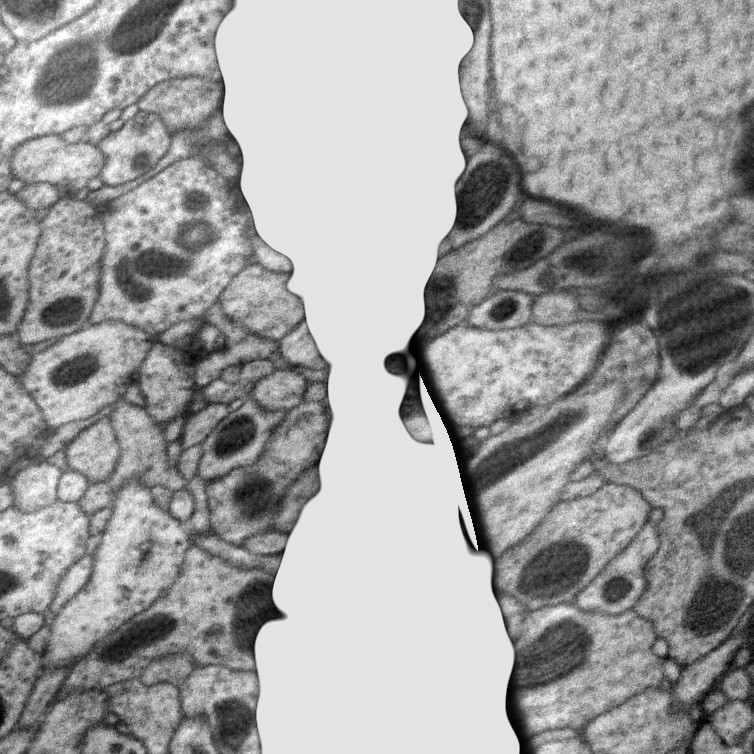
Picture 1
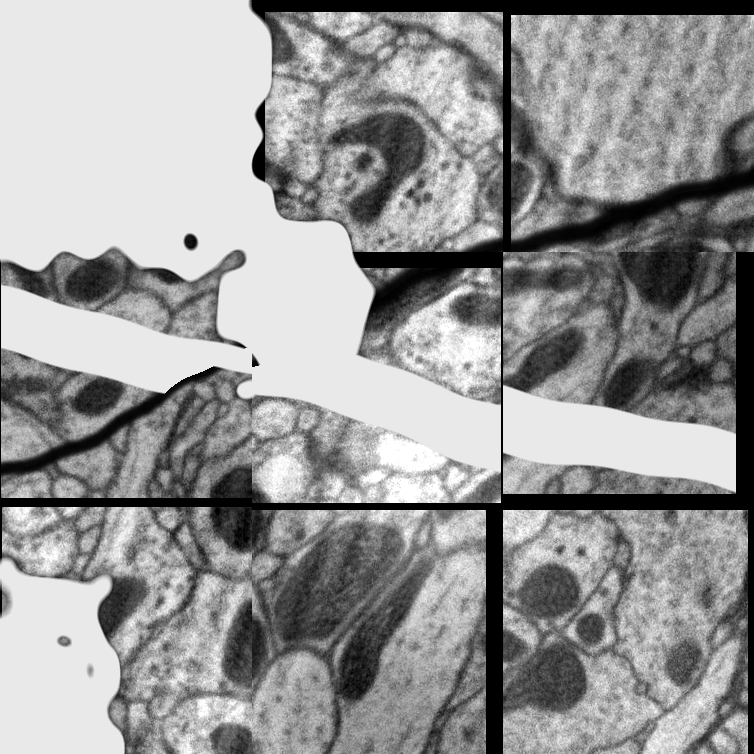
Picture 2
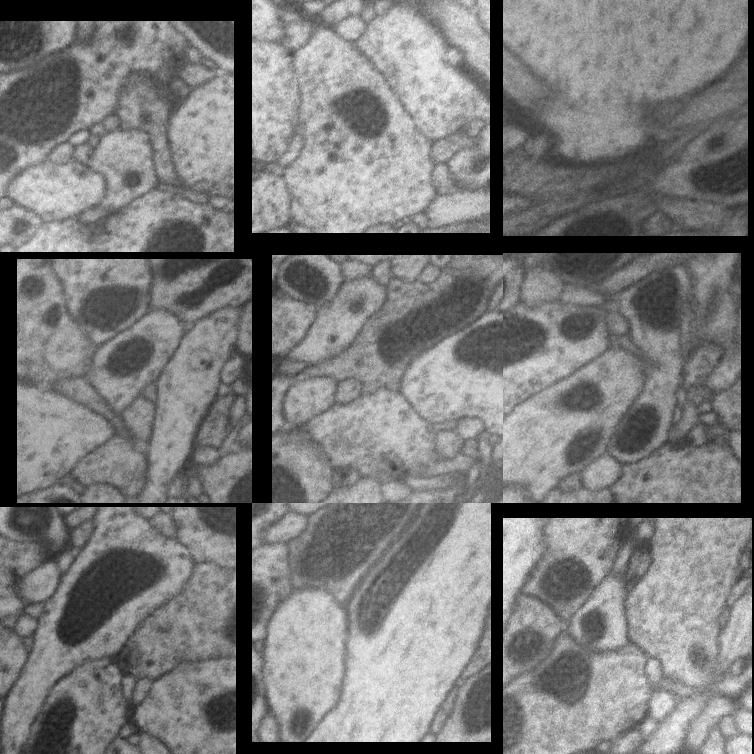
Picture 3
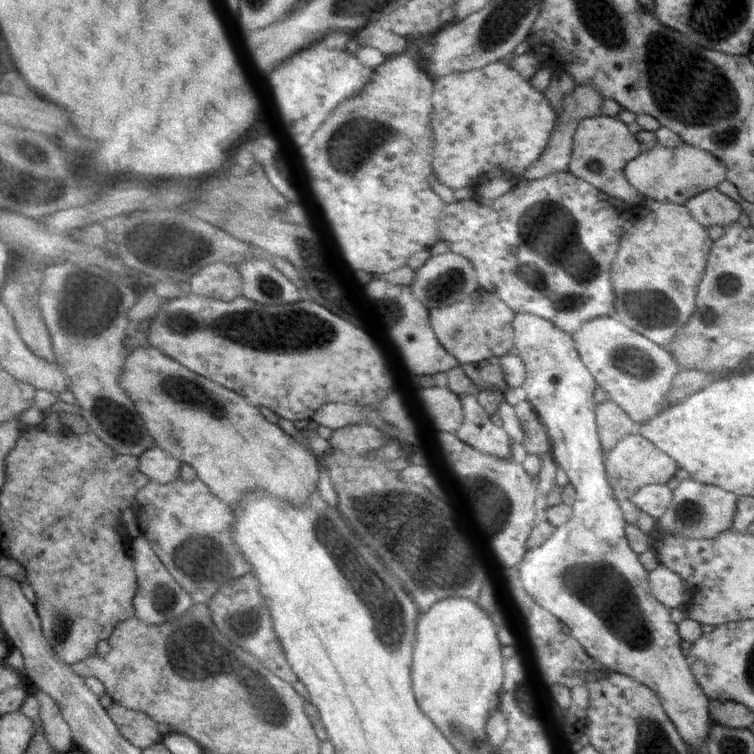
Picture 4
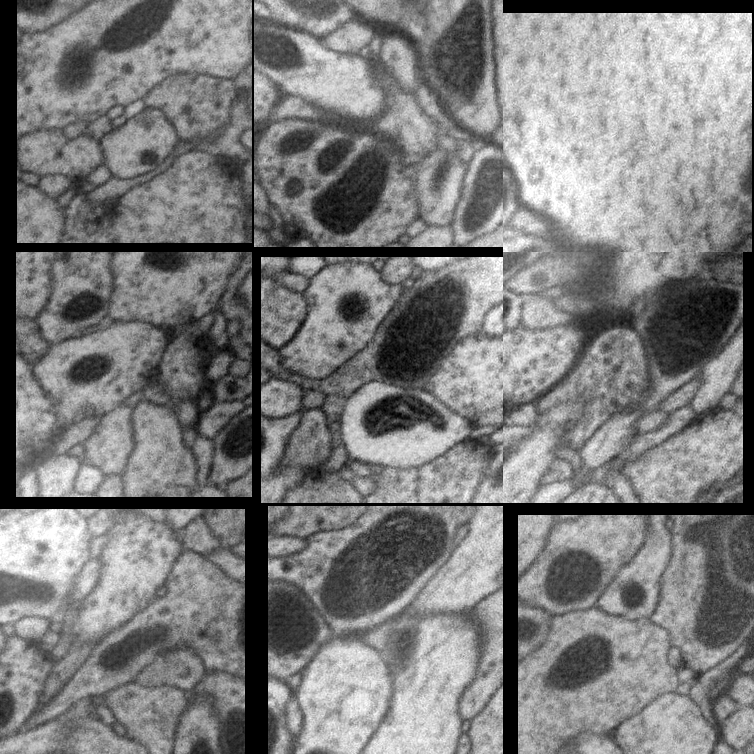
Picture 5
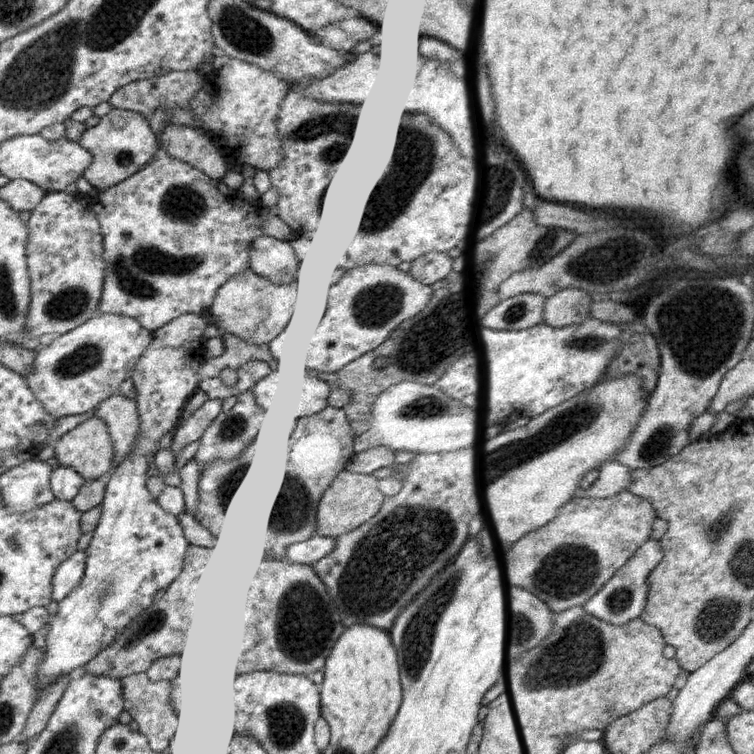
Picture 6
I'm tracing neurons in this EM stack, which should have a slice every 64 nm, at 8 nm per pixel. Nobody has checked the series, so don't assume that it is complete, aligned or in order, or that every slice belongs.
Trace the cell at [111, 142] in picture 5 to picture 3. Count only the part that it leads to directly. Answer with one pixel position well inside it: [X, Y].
[125, 156]

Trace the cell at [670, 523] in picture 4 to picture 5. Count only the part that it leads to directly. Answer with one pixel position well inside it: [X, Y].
[56, 474]

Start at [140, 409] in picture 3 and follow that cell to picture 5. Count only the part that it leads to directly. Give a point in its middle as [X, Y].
[160, 459]

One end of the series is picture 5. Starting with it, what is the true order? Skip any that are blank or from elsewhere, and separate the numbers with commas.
5, 1, 6, 2, 4, 3

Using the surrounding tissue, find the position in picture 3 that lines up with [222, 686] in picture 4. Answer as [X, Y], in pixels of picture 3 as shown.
[541, 706]

